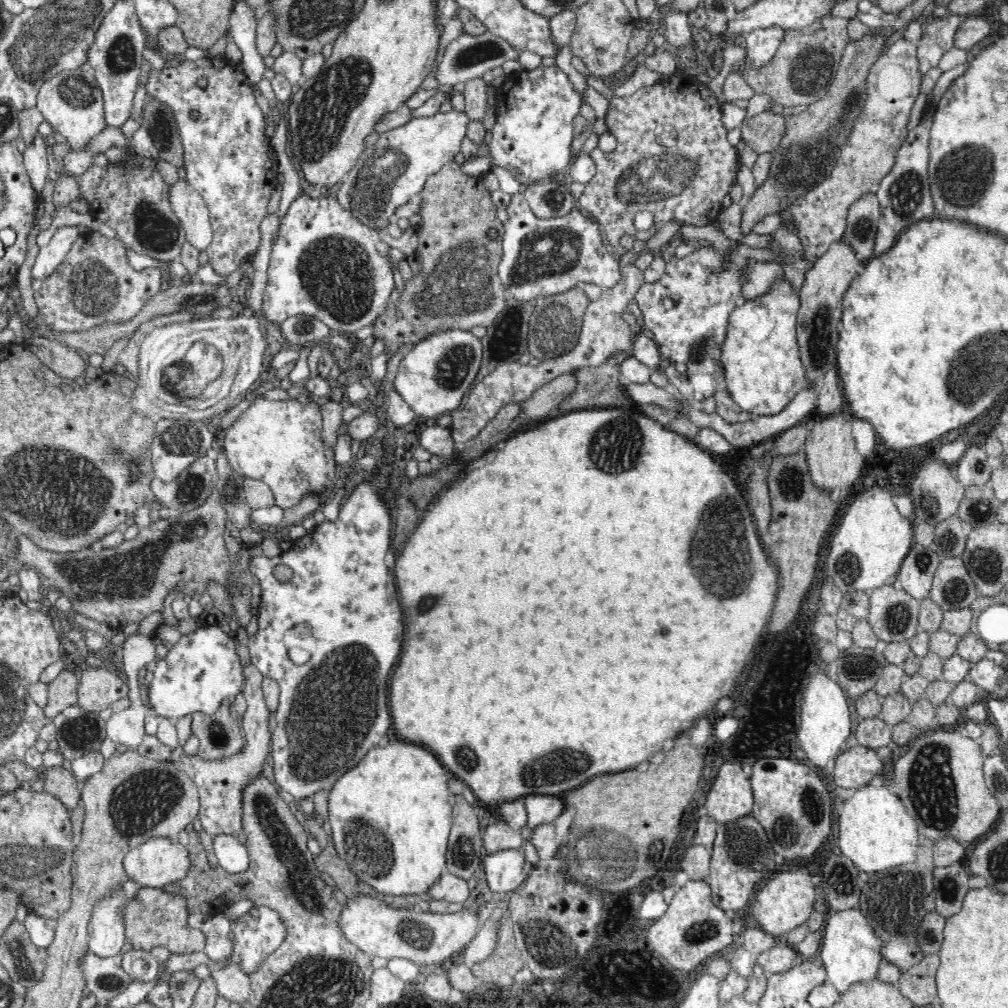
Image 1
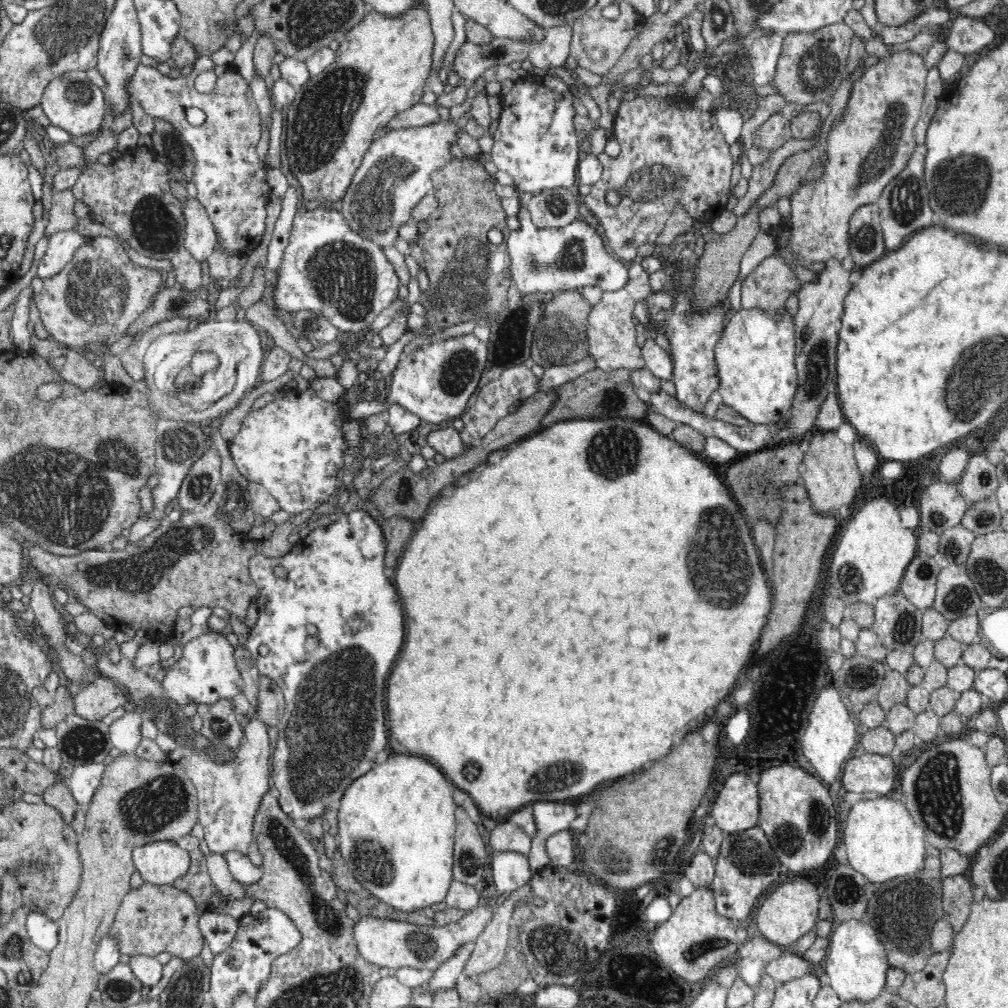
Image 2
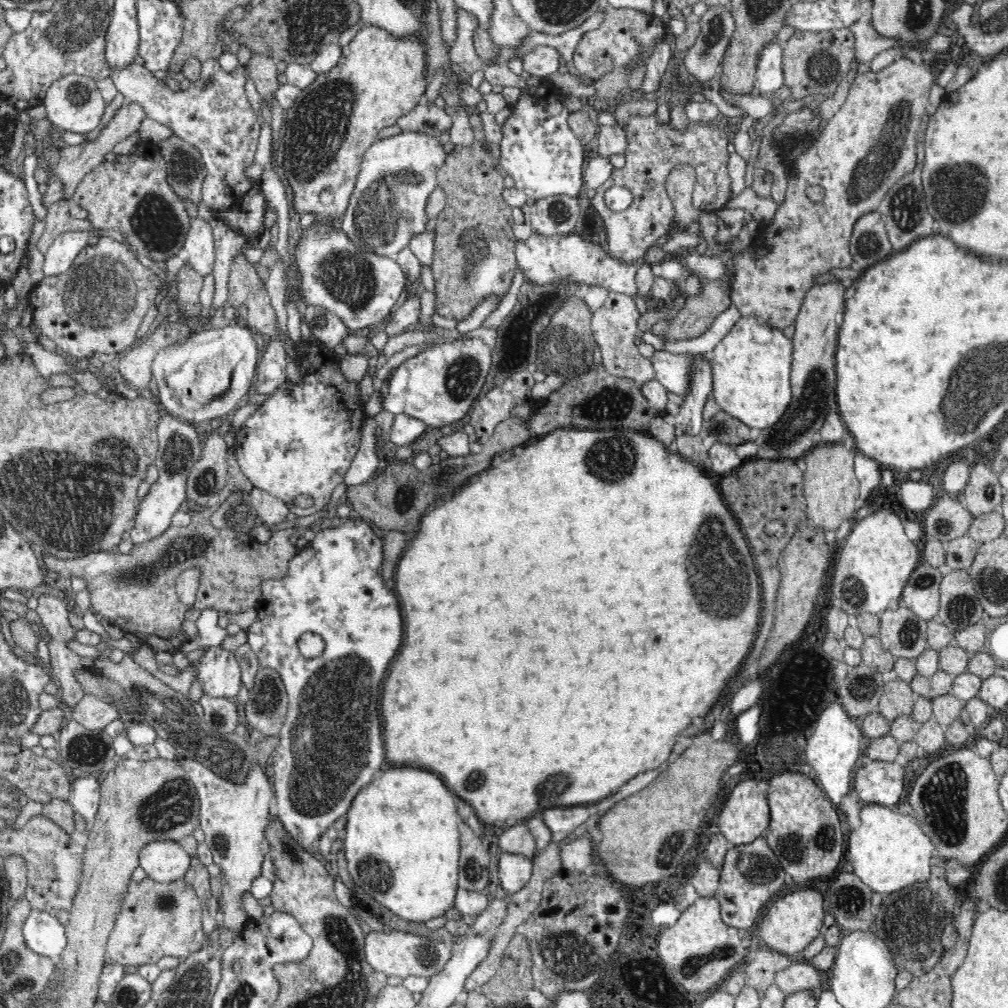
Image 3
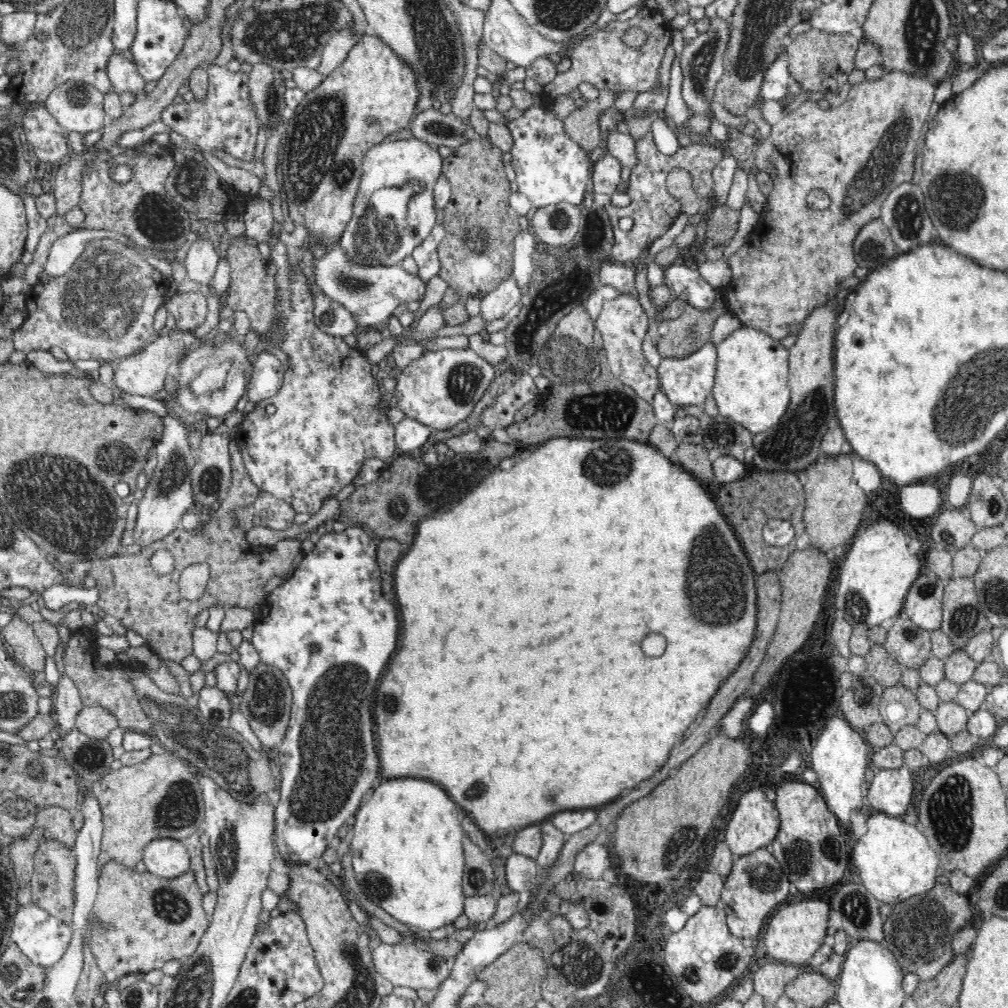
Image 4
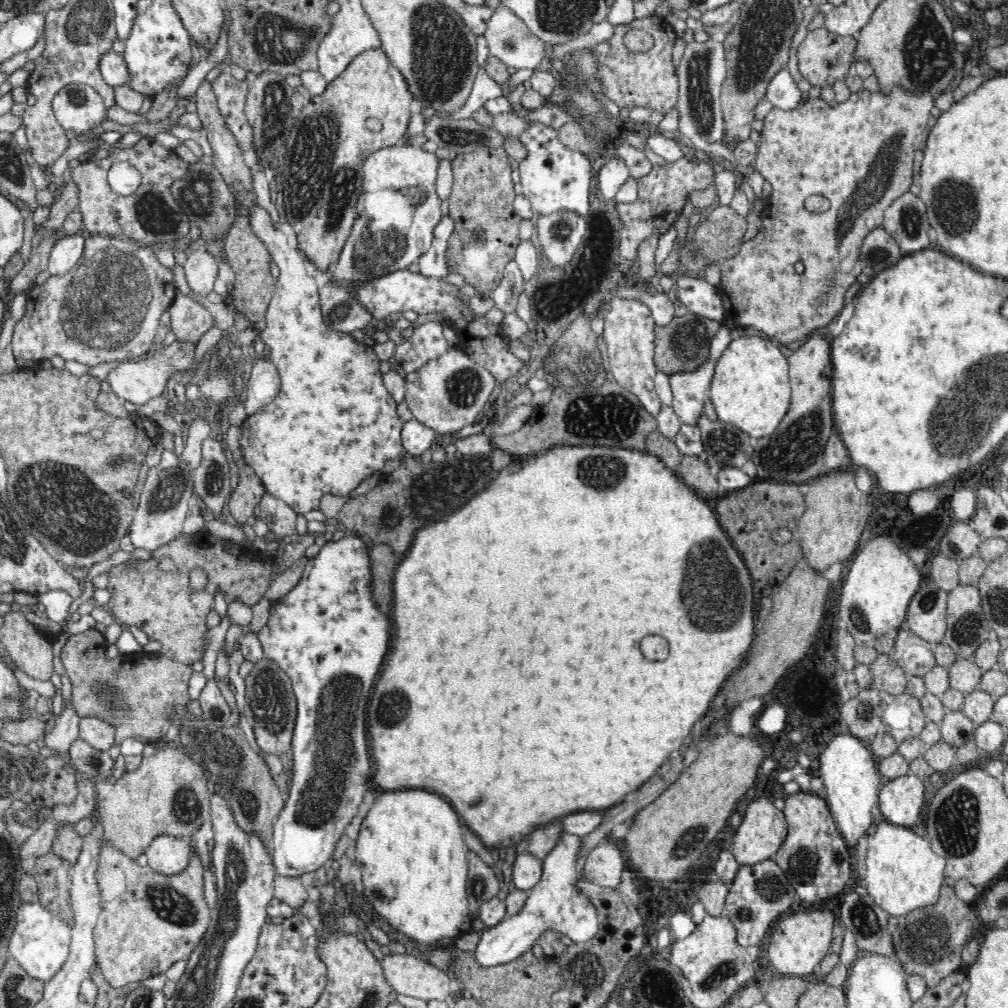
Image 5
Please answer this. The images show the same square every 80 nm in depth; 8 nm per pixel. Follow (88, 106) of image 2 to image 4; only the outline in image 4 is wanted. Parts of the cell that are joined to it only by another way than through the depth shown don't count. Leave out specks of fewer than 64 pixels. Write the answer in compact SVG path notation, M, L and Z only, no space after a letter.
M66 80L48 94L44 105L63 130L87 133L105 125L103 102L104 95L91 84Z

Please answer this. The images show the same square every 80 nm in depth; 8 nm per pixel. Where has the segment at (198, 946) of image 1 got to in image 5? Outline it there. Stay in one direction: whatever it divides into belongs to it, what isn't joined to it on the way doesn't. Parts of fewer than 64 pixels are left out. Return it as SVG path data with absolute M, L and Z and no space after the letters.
M102 838L100 858L96 869L96 881L101 895L100 910L93 930L96 962L112 988L124 988L132 982L145 982L152 976L164 975L172 964L186 962L202 940L202 934L209 925L210 908L204 901L204 867L200 858L191 851L186 870L174 876L163 875L150 868L140 866L119 850L110 849L106 838Z

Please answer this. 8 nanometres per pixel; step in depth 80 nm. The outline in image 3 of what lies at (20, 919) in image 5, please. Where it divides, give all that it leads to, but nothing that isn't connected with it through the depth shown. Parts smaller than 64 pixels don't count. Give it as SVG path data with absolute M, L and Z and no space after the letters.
M31 909L25 918L22 934L32 953L48 959L56 960L66 946L64 925L46 911Z

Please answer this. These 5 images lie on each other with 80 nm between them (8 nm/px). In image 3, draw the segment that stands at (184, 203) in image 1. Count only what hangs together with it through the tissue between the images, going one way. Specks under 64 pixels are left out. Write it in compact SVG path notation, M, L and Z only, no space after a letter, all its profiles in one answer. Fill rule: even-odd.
M199 212L197 218L190 223L183 248L188 252L189 265L203 276L208 276L214 270L213 233L216 228L204 214L202 216ZM202 216L204 216L204 220L200 220Z

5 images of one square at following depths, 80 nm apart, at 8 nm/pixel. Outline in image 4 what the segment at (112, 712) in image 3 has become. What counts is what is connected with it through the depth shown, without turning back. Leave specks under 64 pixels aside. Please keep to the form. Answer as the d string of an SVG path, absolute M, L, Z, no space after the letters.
M82 706L76 717L77 729L92 740L108 738L110 732L117 726L119 726L119 720L102 707Z

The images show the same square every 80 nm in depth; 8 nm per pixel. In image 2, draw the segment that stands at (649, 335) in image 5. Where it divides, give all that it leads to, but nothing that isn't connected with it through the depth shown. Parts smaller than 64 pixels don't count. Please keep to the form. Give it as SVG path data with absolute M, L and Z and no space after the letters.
M640 261L634 262L628 268L628 284L615 291L604 291L598 306L594 306L588 314L588 355L596 360L597 368L604 371L614 371L626 368L629 371L646 369L646 362L642 357L641 348L637 344L636 325L631 322L632 311L636 302L650 294L648 271L642 268Z

